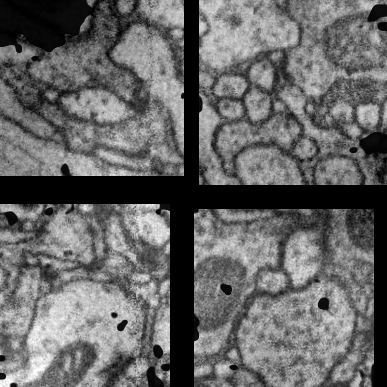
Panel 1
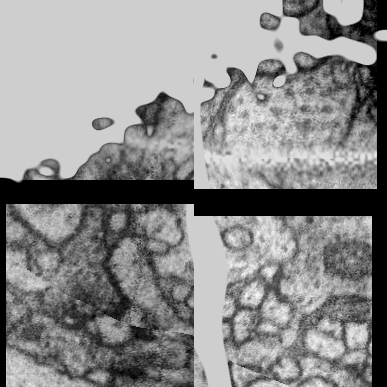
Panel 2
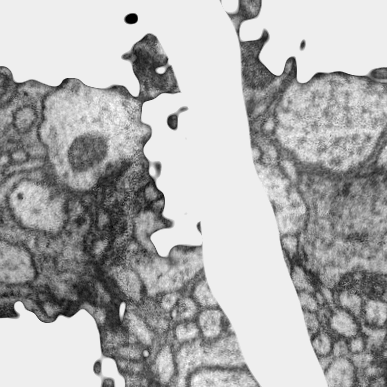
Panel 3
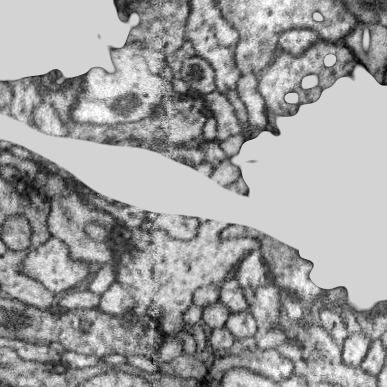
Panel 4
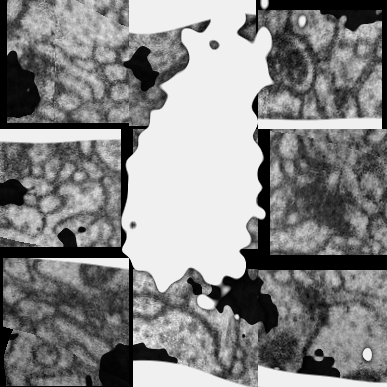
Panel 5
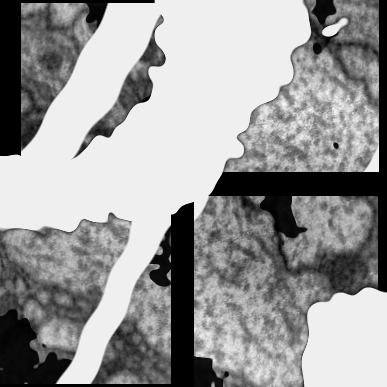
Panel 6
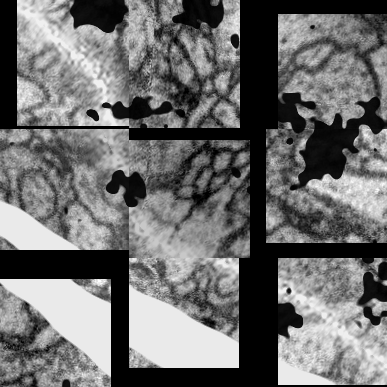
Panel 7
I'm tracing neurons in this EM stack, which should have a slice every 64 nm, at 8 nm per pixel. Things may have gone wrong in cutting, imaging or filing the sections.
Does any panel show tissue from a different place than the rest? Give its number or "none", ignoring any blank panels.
6

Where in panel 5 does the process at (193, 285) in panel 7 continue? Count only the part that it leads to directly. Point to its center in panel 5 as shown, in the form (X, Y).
(68, 103)

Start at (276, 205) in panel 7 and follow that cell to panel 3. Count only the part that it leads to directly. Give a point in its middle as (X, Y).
(290, 245)

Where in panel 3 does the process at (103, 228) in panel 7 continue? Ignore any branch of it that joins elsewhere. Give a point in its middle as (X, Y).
(8, 264)

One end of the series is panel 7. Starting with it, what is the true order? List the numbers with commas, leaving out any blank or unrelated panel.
7, 4, 5, 3, 2, 1

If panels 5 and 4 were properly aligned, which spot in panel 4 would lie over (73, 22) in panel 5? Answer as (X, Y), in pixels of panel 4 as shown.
(173, 273)

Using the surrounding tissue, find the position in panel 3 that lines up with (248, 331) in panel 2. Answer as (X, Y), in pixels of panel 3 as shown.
(218, 329)

